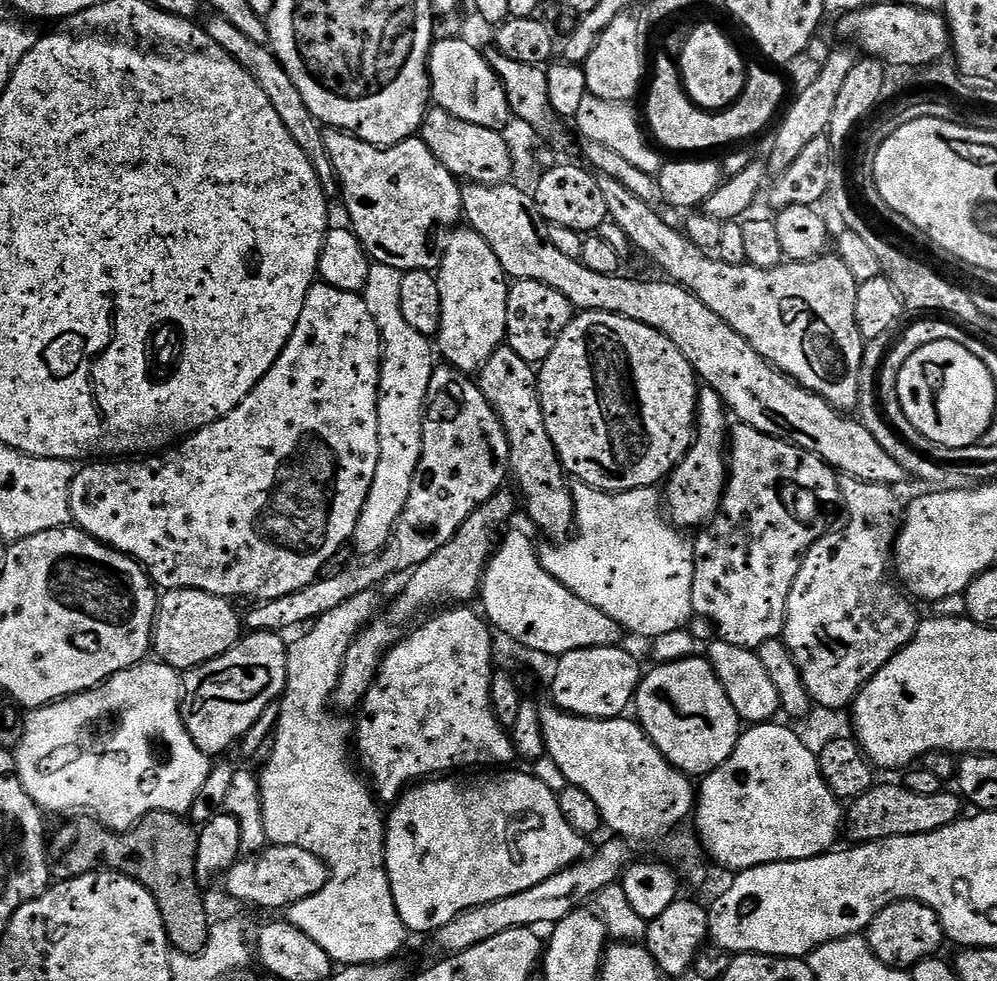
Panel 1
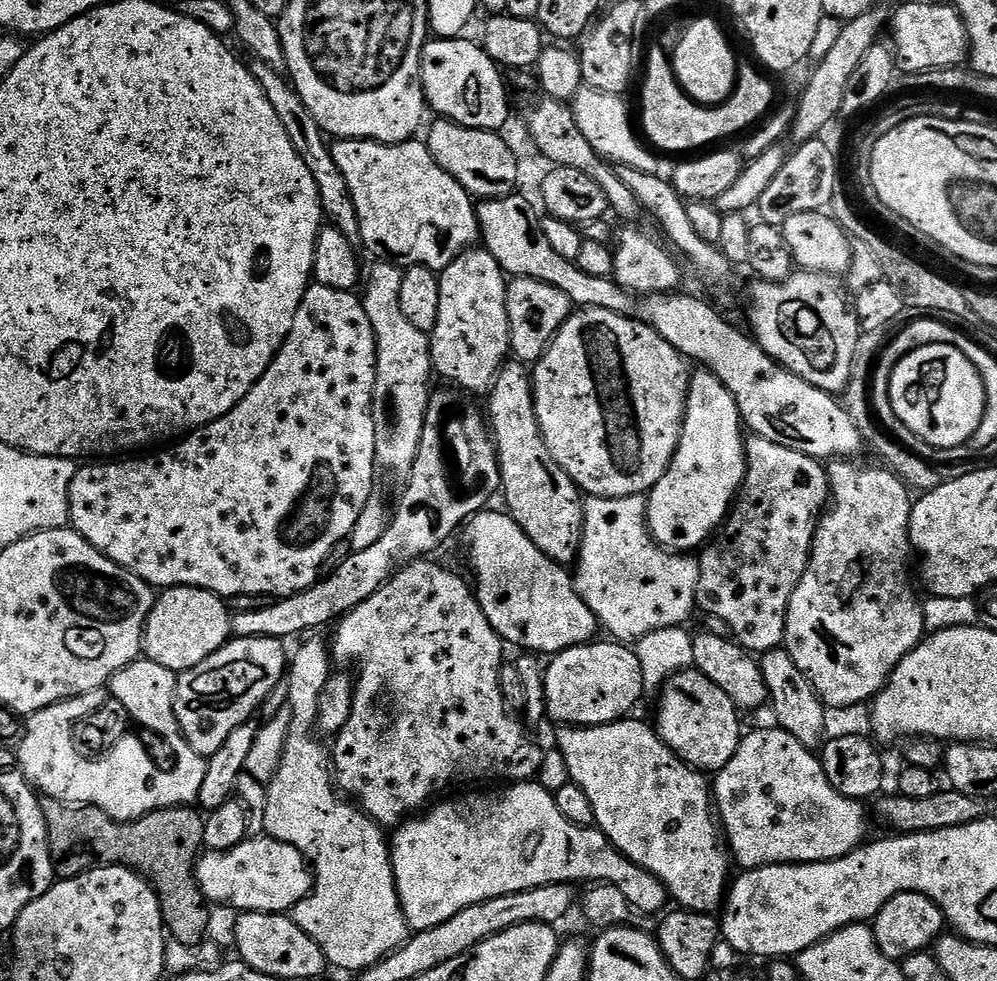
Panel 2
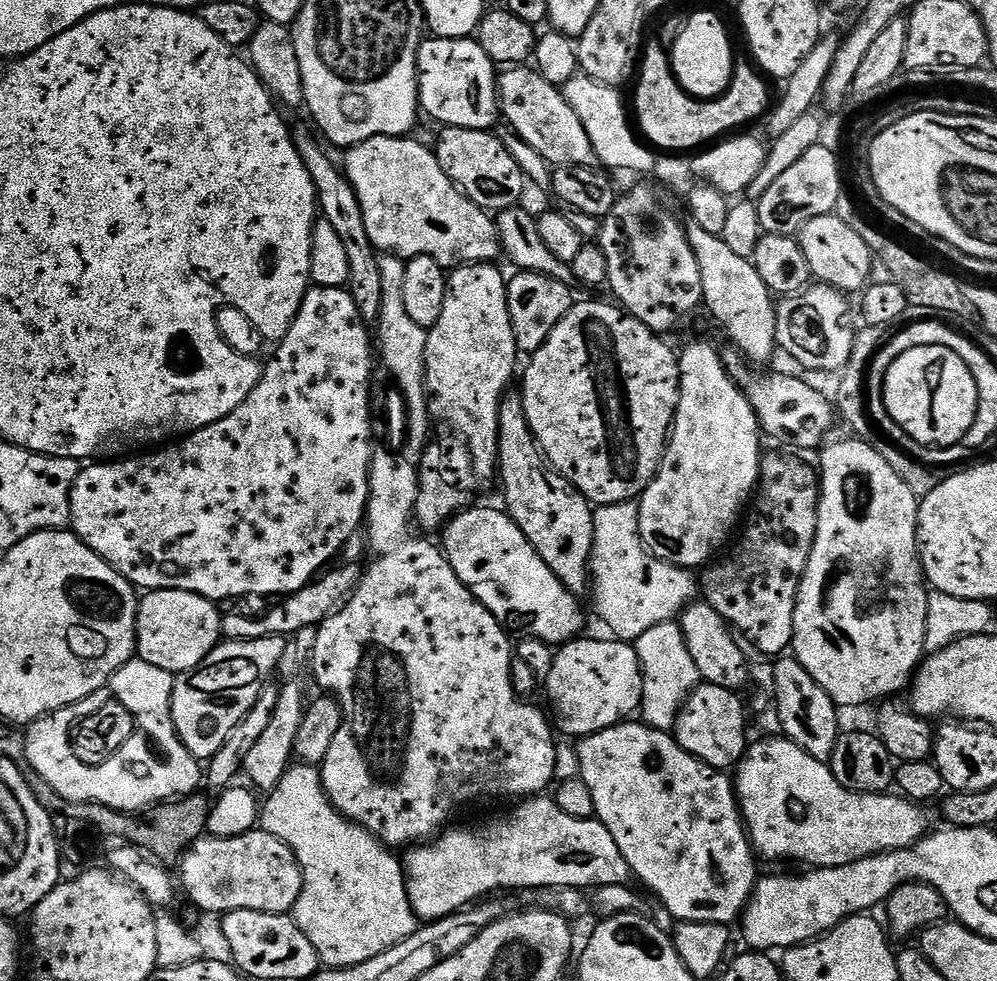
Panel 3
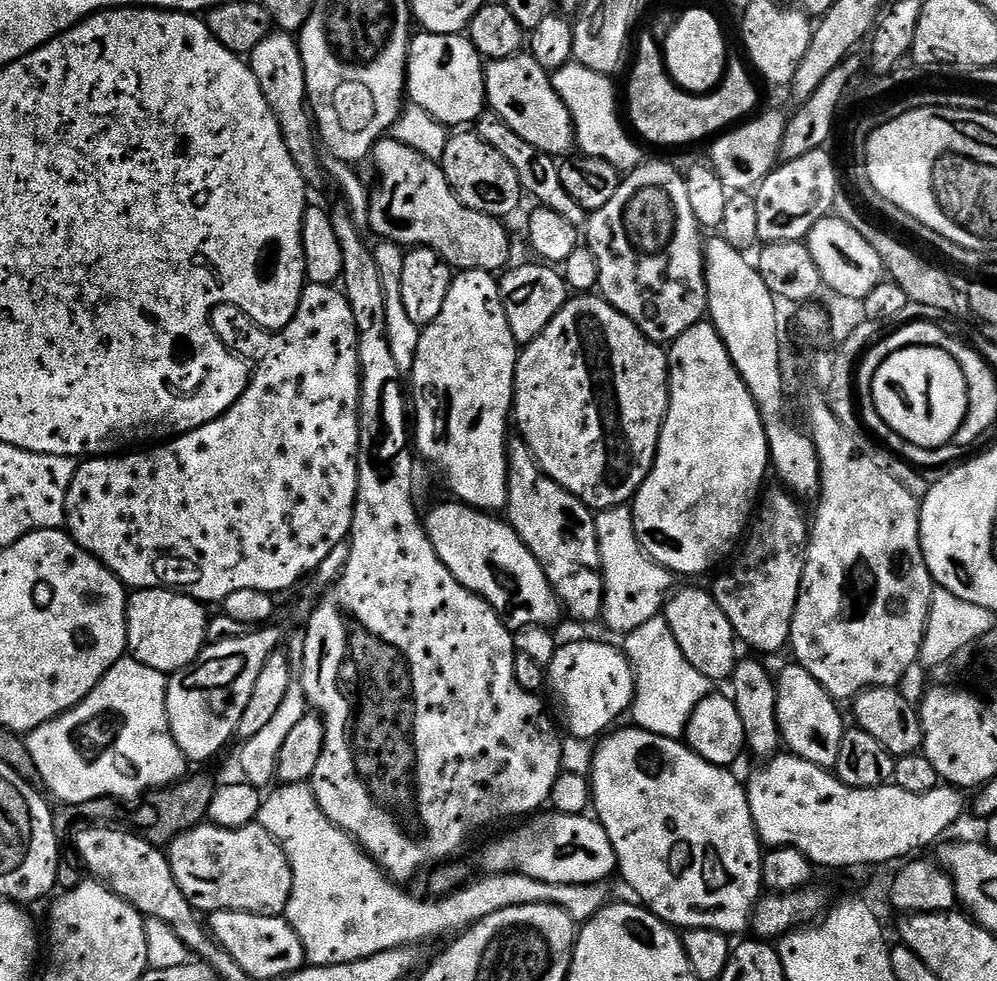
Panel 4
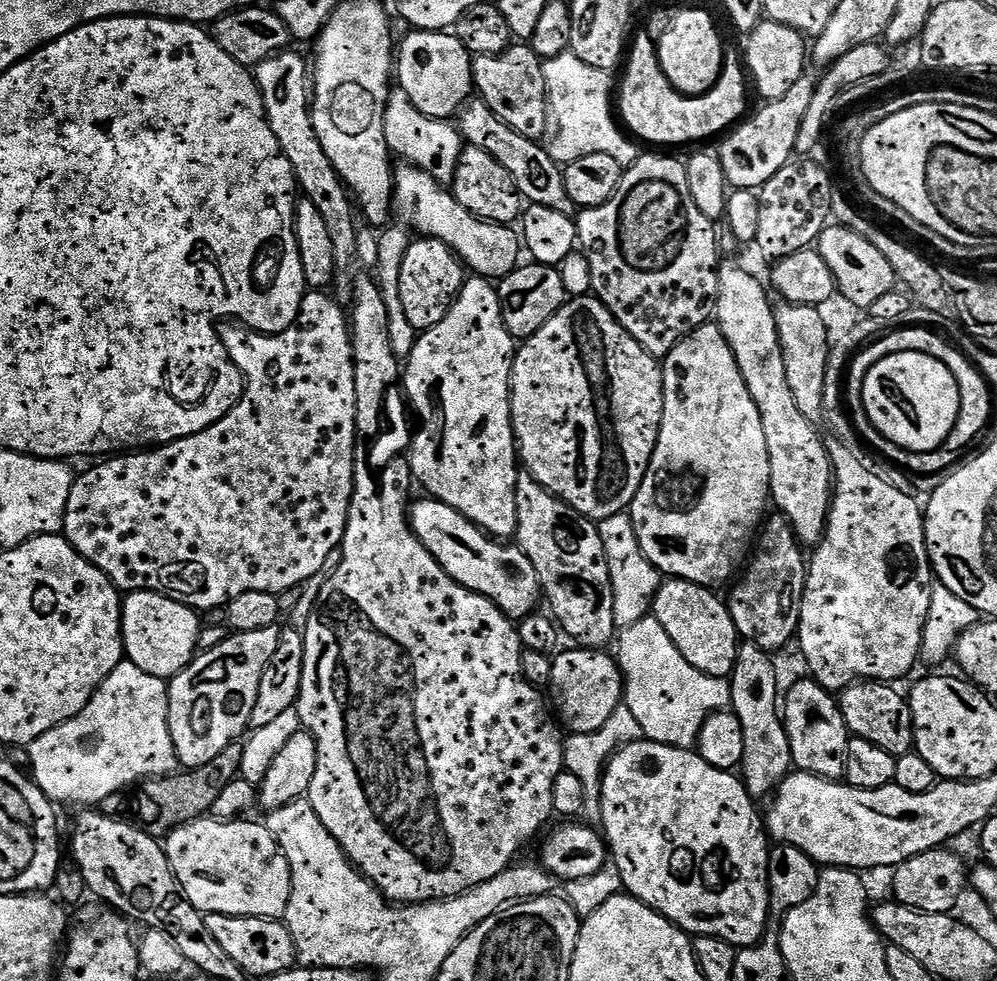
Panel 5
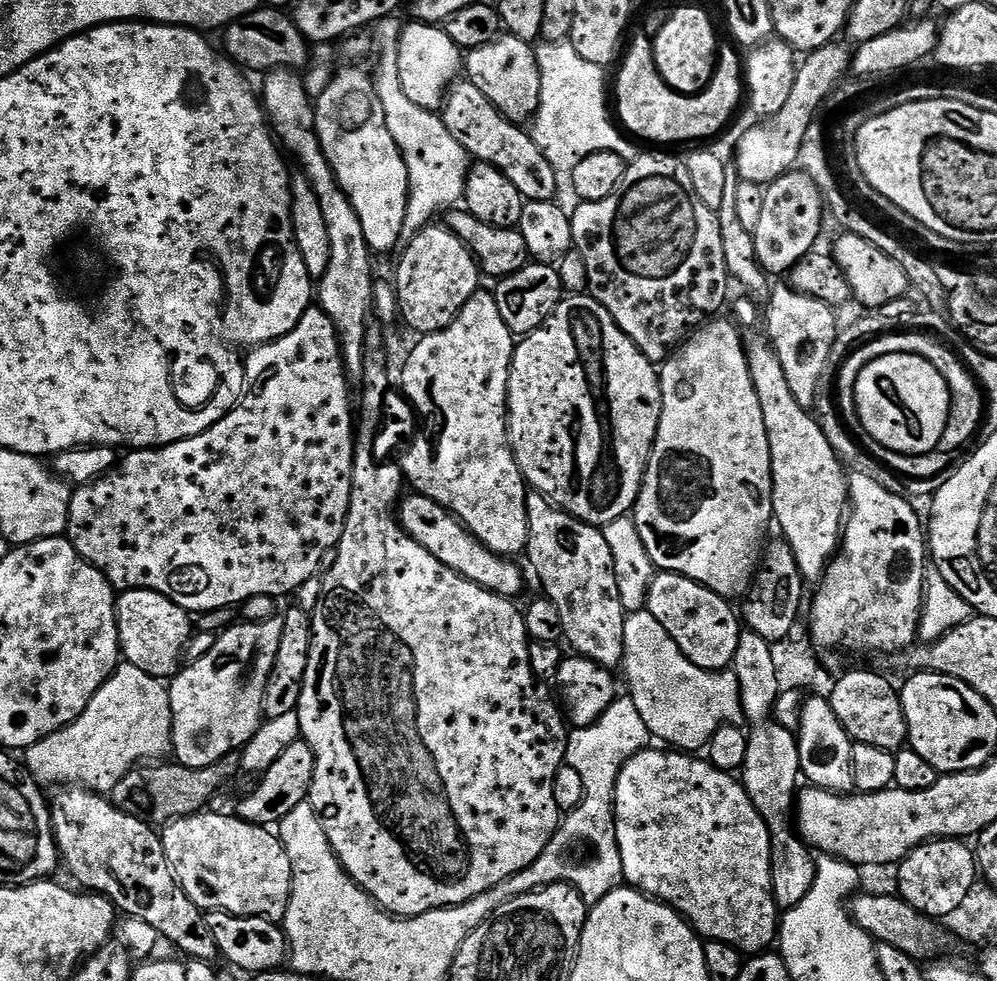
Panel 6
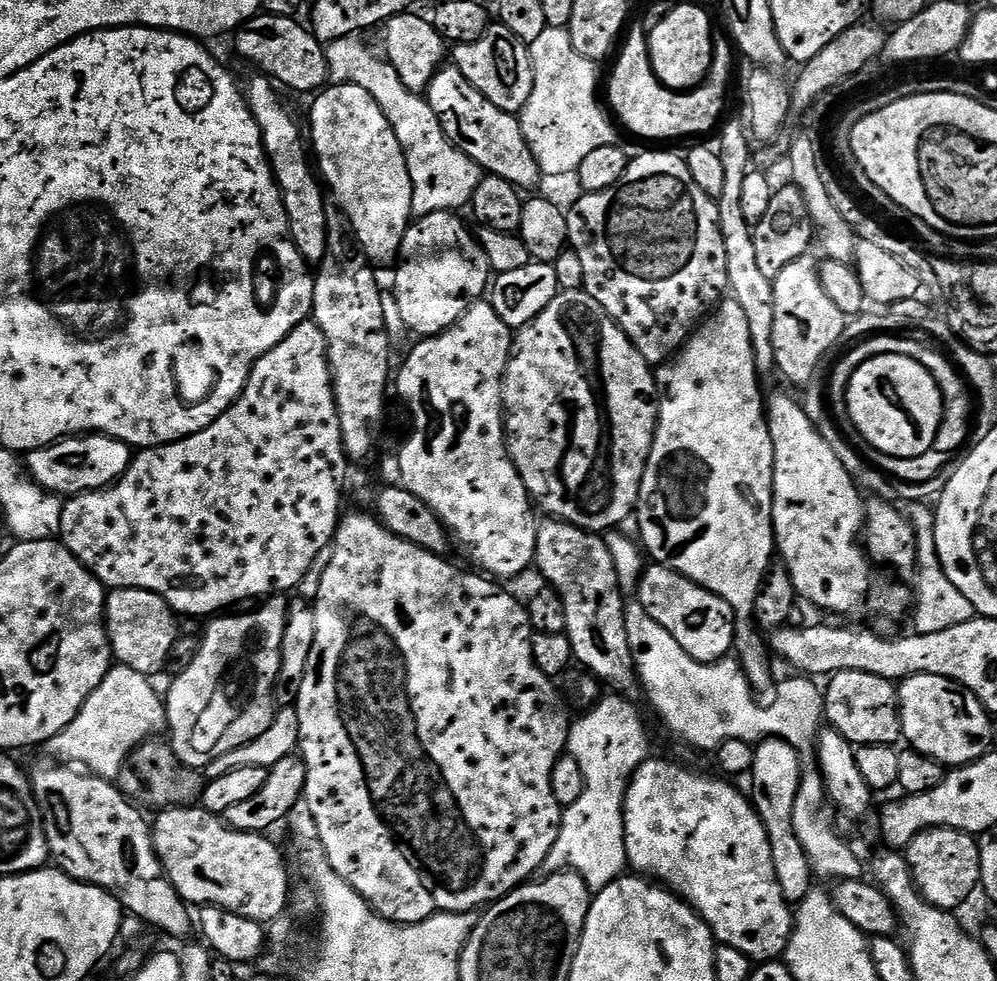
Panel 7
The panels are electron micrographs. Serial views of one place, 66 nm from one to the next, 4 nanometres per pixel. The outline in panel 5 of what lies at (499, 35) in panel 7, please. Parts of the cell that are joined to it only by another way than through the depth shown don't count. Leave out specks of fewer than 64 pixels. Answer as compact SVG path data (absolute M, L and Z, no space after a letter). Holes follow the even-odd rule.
M520 42L507 48L501 56L478 56L472 62L472 83L479 99L506 126L518 134L534 141L541 139L544 131L550 128L548 114L548 91L544 77L544 65L534 49L527 43Z

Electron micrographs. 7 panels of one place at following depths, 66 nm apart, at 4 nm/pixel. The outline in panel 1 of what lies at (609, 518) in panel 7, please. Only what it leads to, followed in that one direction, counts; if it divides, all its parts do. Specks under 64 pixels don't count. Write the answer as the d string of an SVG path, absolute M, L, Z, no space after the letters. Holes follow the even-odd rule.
M580 312L573 315L570 326L558 338L558 346L539 365L540 377L540 401L542 402L542 414L546 418L546 430L550 430L550 442L560 455L560 461L564 464L564 471L569 477L575 478L581 484L589 484L592 488L600 488L603 492L629 492L639 488L655 488L661 482L667 481L675 470L676 465L684 459L684 455L692 446L694 433L698 427L698 377L696 371L686 362L682 350L670 342L658 330L646 326L642 322L634 322L630 318L622 318L618 314L609 312Z

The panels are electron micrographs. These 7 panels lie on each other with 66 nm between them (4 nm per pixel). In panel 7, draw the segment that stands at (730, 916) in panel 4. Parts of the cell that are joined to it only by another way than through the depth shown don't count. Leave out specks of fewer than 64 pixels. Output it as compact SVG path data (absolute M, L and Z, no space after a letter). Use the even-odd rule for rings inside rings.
M649 758L644 761L632 779L628 781L626 798L624 799L624 825L626 826L626 854L631 871L636 874L643 874L653 881L659 882L670 892L675 892L681 900L685 900L704 921L712 931L713 937L719 943L726 946L734 946L734 950L742 950L754 962L776 962L783 957L788 949L788 940L792 936L792 925L794 923L794 912L787 900L784 899L782 889L775 880L774 863L771 858L770 842L767 840L767 832L763 822L760 821L758 813L752 806L752 801L747 795L744 796L735 788L735 783L727 779L715 780L712 776L699 776L672 760L655 760Z

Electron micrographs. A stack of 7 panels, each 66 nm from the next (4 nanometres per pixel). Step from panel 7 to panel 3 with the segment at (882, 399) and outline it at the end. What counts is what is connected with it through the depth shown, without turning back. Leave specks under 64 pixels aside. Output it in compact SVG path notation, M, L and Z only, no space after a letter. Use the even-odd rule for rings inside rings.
M942 345L906 350L885 374L884 406L892 421L910 438L938 448L963 441L978 410L978 388L962 358Z

